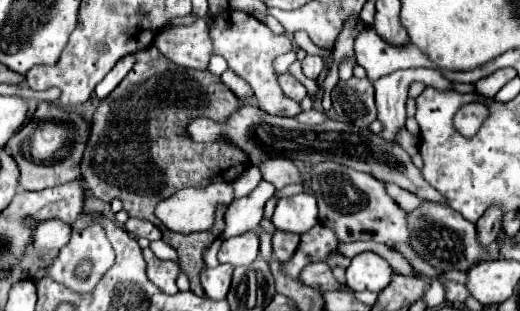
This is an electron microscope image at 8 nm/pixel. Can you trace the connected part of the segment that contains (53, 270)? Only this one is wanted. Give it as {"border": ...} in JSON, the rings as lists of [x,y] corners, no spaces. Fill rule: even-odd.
{"border":[[[92,222],[88,228],[84,230],[72,230],[72,236],[70,236],[70,242],[58,252],[58,256],[52,260],[52,264],[46,268],[48,276],[54,280],[54,282],[60,282],[64,284],[66,288],[74,290],[74,292],[80,292],[80,294],[86,294],[86,292],[92,292],[94,286],[100,282],[100,278],[108,272],[108,268],[114,264],[114,250],[112,250],[112,244],[104,232],[104,228],[98,224],[98,222]],[[82,258],[90,258],[92,260],[92,274],[90,274],[90,280],[84,280],[80,282],[78,278],[74,278],[74,268],[76,264],[82,260]]]}

